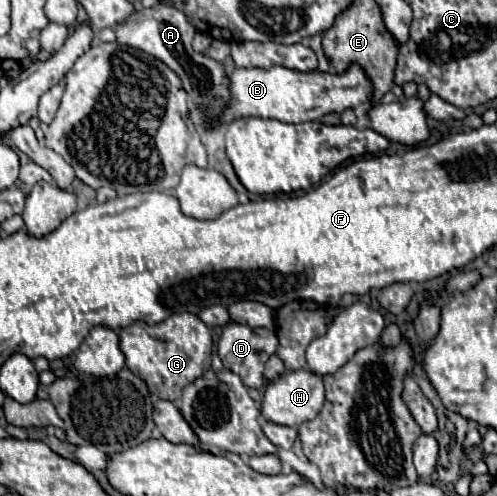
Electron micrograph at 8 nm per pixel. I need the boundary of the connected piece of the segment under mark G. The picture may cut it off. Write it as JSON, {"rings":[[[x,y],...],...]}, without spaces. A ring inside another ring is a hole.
{"rings":[[[178,313],[154,327],[140,321],[120,329],[120,349],[126,357],[126,367],[146,381],[154,397],[178,401],[182,389],[210,369],[212,335],[196,315]]]}

